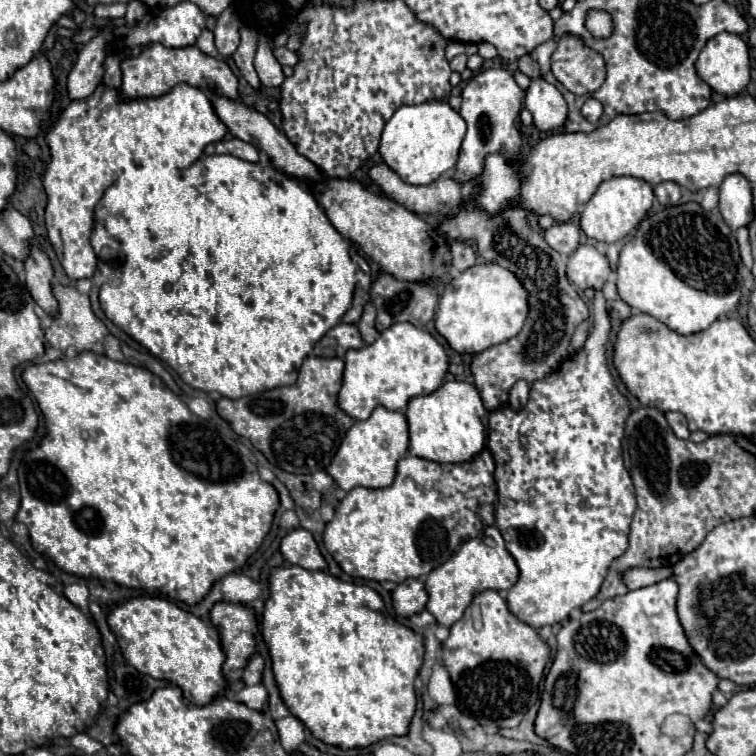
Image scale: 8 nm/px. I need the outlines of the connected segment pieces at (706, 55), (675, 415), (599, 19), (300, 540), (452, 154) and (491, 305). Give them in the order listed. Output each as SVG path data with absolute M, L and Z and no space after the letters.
M722 32L708 40L708 44L702 48L698 60L696 60L696 74L700 80L704 80L714 92L722 96L736 96L740 94L746 84L750 82L750 60L748 60L748 46L744 40L736 34Z
M668 412L668 414L666 414L666 420L668 420L668 424L672 426L672 430L674 430L674 434L676 434L678 438L688 438L688 436L690 436L686 416L682 416L680 412Z
M588 12L586 26L598 38L610 36L610 32L612 32L612 20L610 20L610 16L606 16L606 12Z
M296 528L286 534L280 542L280 552L286 562L298 564L306 570L324 570L326 562L312 538L312 534L304 528Z
M434 100L418 106L402 106L384 126L380 156L384 164L392 168L406 184L428 186L454 168L464 134L466 124L462 116L454 112L446 102Z
M476 264L448 282L434 322L438 334L446 338L452 350L458 354L476 354L516 336L526 320L526 308L526 290L512 272L506 272L498 264Z

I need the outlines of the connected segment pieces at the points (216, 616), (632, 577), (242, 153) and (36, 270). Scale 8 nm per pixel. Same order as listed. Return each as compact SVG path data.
M216 602L210 610L210 624L218 630L222 650L226 654L222 666L224 676L240 672L246 666L250 654L254 652L254 612L244 604Z
M662 566L662 568L628 568L620 574L622 582L630 590L656 584L656 582L660 582L664 578L670 578L670 576L672 576L672 568L668 568L668 566Z
M240 138L220 140L220 142L214 144L214 150L216 150L216 152L230 152L232 156L238 156L238 158L250 160L250 162L258 162L258 158L260 158L258 150L256 150L252 144L240 140Z
M28 244L30 254L24 260L24 272L26 272L26 286L32 298L50 314L54 316L58 302L52 296L50 290L50 278L52 278L52 264L50 258L34 244Z

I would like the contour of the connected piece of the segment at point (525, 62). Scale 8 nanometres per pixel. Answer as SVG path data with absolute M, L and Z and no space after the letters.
M528 54L520 58L520 62L518 62L518 70L520 70L522 74L526 74L530 80L540 78L540 68L538 68L538 62L536 62L536 60L532 60Z

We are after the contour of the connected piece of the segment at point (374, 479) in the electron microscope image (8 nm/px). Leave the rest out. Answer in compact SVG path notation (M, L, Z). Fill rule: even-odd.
M378 406L372 416L364 422L356 422L344 436L336 456L332 458L326 472L334 478L336 486L342 490L362 488L386 488L396 476L396 462L408 450L408 424L404 412L390 412Z

